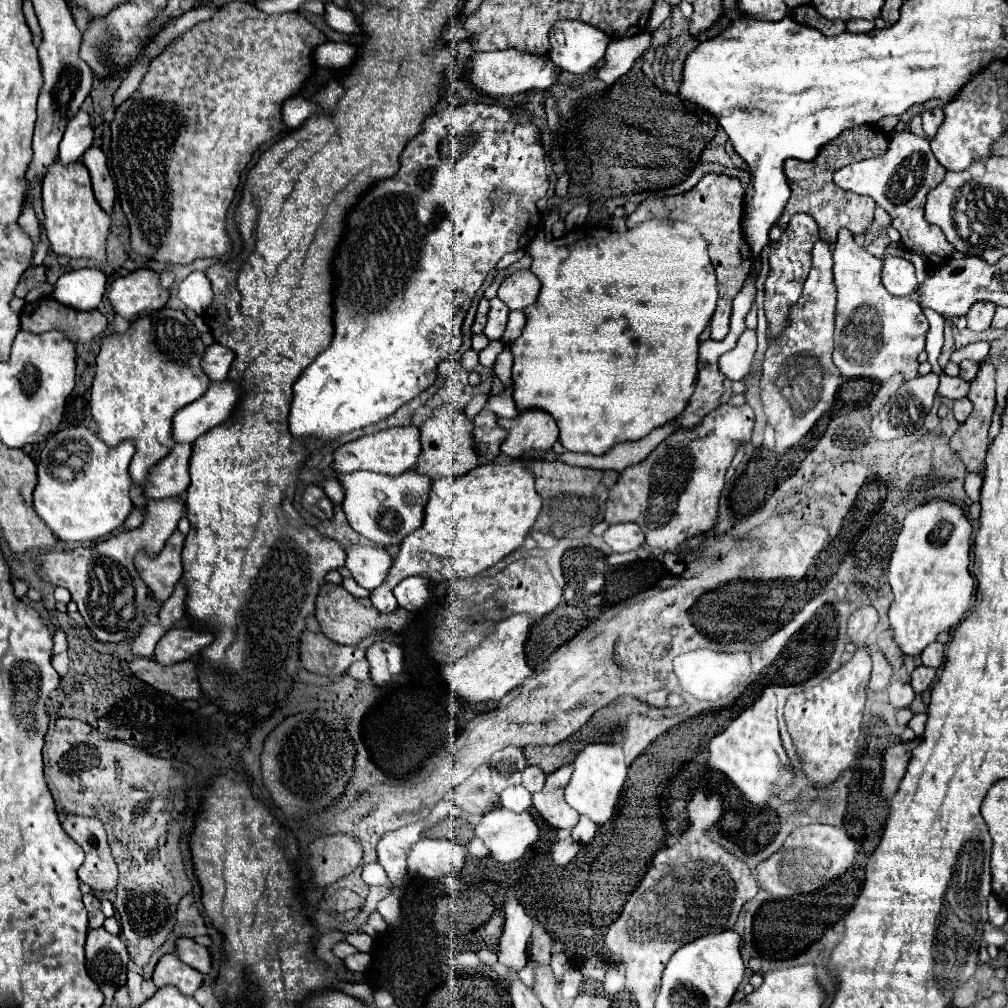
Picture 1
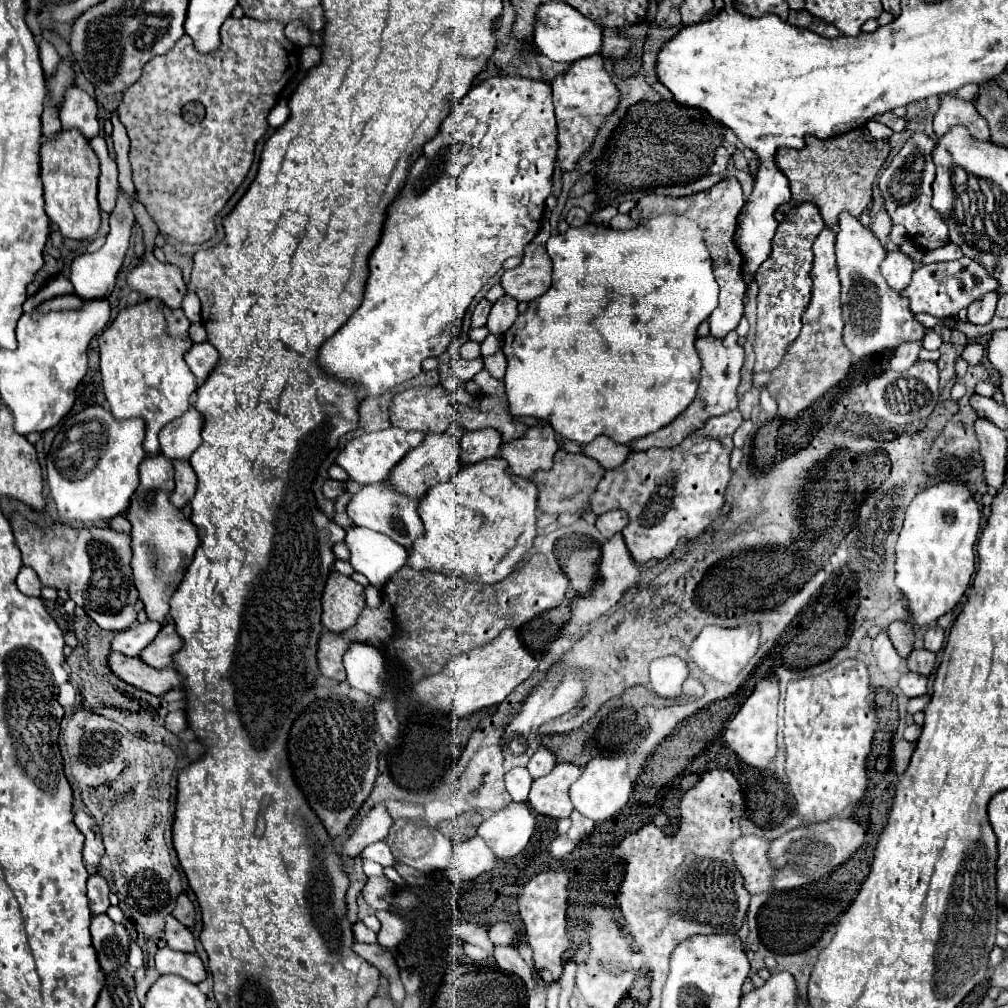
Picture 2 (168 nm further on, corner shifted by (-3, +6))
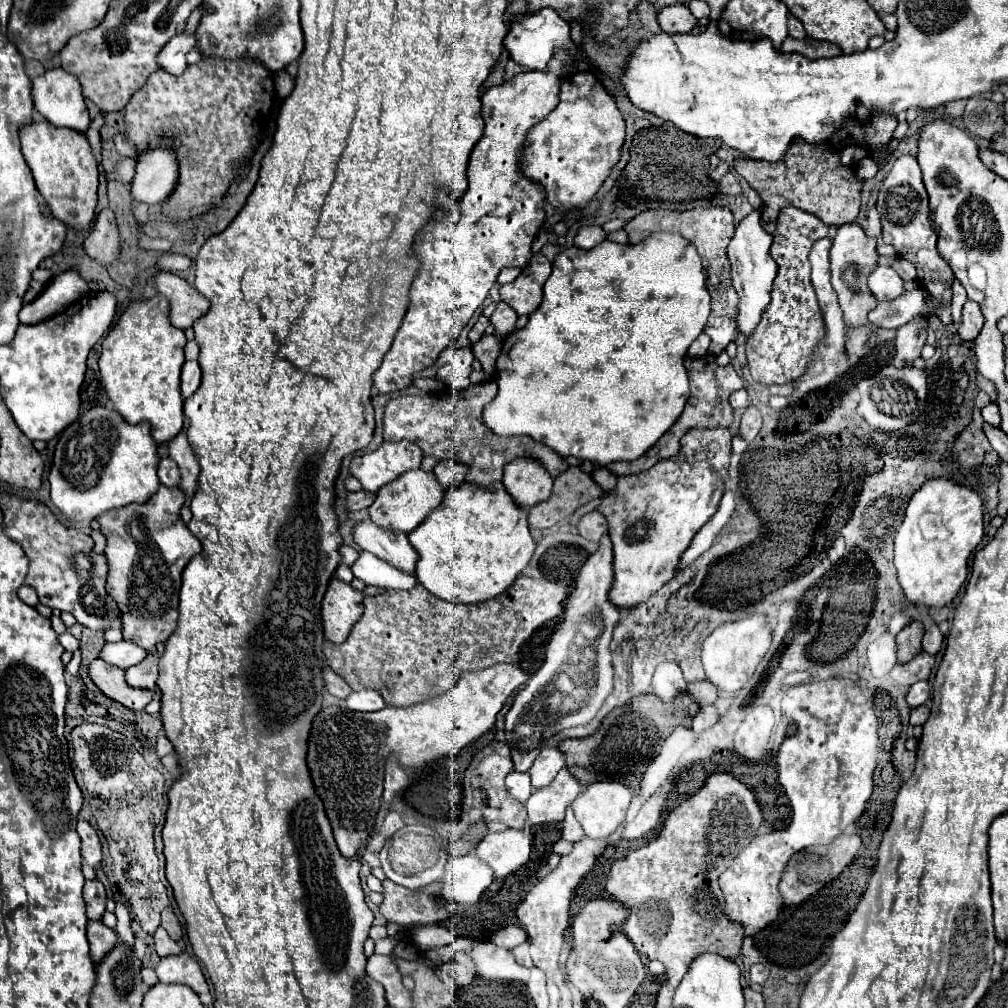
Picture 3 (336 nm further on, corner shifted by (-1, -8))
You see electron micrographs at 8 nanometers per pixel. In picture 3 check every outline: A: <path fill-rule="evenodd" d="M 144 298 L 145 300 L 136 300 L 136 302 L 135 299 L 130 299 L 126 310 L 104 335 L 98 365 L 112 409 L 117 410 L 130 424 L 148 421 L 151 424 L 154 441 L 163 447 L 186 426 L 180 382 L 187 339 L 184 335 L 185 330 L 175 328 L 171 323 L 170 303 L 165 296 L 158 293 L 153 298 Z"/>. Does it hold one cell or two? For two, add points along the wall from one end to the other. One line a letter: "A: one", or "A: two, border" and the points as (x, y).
A: one

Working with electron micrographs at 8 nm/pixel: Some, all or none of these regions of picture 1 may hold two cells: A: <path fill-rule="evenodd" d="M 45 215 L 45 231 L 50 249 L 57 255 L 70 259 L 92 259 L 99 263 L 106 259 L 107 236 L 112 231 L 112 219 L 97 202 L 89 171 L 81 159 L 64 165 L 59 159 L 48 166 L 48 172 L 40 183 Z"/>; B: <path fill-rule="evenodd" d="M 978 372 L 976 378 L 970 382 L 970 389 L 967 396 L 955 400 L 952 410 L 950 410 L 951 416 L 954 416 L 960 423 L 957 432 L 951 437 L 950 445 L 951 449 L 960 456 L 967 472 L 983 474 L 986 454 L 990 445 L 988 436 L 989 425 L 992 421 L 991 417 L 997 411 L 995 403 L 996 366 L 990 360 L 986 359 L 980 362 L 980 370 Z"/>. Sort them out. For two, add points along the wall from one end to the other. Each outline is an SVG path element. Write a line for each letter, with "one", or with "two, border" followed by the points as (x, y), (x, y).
A: one
B: two, border (965, 397), (971, 402), (972, 410), (960, 423)

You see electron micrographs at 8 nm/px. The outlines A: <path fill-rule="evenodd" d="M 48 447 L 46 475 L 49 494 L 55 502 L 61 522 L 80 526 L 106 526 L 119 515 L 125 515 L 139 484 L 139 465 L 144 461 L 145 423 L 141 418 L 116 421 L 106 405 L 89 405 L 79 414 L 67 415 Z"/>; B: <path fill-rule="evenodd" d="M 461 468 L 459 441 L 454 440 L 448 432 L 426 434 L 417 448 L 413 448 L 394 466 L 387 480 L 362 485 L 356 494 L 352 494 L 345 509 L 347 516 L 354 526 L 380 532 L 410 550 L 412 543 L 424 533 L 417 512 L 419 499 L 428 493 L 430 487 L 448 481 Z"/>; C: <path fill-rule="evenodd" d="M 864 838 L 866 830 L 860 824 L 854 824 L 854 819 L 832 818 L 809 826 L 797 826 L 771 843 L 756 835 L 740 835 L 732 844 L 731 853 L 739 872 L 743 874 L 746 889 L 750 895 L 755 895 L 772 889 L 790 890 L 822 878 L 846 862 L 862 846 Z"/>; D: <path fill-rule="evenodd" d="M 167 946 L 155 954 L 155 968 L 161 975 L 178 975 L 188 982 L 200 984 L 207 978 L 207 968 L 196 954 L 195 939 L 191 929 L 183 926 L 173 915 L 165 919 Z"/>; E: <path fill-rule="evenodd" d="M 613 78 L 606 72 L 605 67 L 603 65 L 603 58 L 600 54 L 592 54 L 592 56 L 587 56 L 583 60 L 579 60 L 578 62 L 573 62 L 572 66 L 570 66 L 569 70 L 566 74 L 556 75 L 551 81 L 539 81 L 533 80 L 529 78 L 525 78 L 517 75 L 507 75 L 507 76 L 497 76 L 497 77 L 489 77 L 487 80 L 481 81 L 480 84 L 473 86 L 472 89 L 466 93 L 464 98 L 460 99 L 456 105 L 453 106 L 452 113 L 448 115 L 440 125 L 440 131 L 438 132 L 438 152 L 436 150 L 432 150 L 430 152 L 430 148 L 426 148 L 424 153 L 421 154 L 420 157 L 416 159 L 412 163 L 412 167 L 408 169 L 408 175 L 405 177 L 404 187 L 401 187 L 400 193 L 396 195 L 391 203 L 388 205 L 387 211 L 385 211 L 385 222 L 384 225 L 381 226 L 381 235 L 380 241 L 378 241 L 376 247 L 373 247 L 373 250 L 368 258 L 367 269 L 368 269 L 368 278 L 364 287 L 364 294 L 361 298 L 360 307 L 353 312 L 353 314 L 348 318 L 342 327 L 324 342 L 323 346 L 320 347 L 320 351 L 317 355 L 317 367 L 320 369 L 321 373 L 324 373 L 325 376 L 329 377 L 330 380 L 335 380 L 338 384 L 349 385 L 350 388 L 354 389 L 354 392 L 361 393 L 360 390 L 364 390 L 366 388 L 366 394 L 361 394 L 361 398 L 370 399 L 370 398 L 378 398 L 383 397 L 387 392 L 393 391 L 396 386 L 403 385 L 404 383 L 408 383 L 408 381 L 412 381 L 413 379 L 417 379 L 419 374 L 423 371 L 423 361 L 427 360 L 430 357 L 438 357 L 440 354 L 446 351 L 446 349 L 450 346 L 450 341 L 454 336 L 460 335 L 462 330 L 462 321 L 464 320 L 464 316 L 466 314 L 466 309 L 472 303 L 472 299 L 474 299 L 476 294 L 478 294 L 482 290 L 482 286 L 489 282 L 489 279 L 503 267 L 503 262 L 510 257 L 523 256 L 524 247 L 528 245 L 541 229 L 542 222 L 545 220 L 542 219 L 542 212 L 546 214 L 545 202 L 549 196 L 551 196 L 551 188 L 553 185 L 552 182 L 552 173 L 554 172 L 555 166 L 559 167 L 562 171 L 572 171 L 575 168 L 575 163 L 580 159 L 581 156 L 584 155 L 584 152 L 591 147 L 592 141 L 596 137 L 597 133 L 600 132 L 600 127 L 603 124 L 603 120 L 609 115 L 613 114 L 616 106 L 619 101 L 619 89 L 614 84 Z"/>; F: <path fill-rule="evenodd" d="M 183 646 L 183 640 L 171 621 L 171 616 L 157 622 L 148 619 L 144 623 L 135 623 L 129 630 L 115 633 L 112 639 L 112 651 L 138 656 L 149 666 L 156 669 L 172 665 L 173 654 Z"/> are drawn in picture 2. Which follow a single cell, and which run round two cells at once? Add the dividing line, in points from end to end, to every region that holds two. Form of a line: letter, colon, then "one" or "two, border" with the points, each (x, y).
A: one
B: two, border (387, 478), (397, 489), (418, 499)
C: two, border (769, 843), (766, 850), (766, 859), (772, 870), (770, 883), (773, 888)
D: two, border (167, 945), (179, 951), (195, 953)
E: two, border (549, 81), (557, 128), (557, 151), (554, 160), (556, 165)
F: two, border (171, 621), (162, 627), (139, 656)

